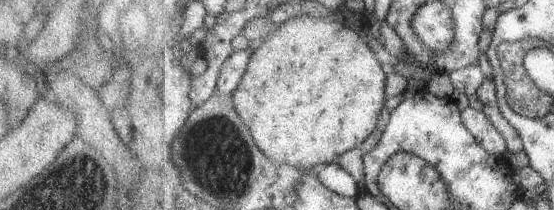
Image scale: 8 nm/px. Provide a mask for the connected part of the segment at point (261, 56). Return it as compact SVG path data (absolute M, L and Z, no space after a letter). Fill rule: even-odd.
M297 16L278 26L271 37L250 57L247 71L236 89L233 99L235 107L245 125L254 137L263 153L278 166L289 164L300 170L321 169L333 164L339 155L360 147L361 143L377 129L379 115L385 109L388 95L388 70L375 53L361 39L358 31L349 27L338 18L314 18ZM327 37L329 37L329 55L335 57L327 61Z

